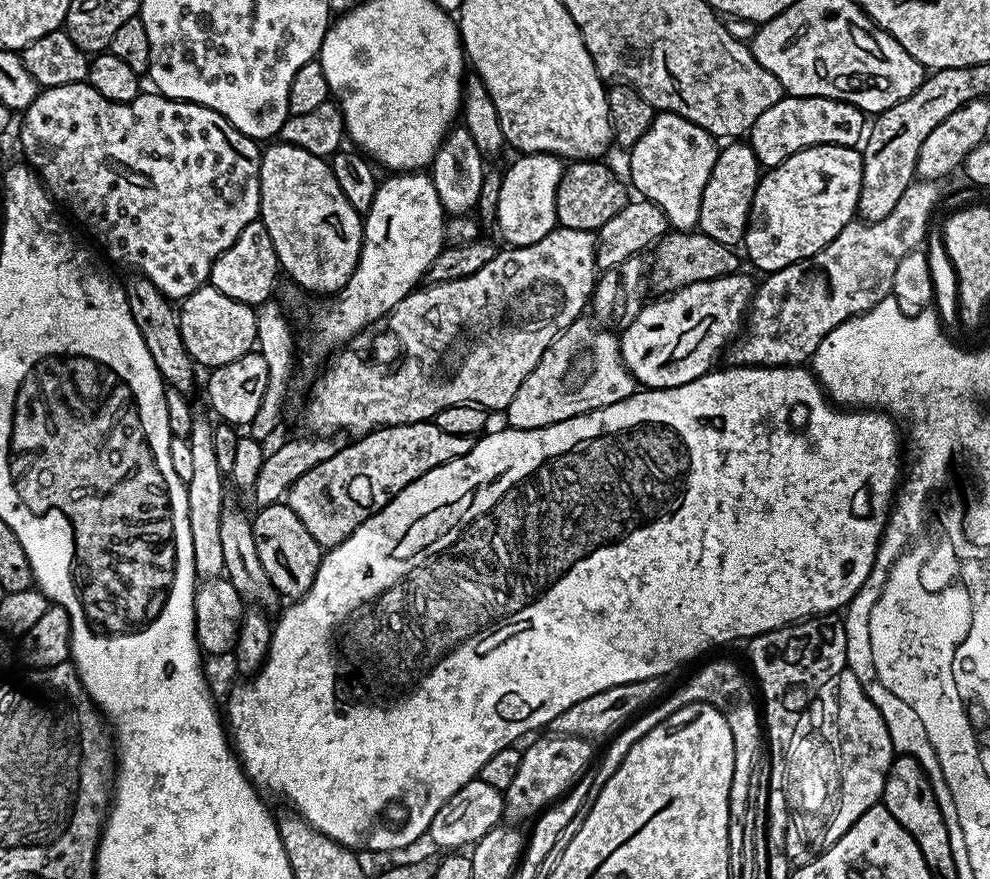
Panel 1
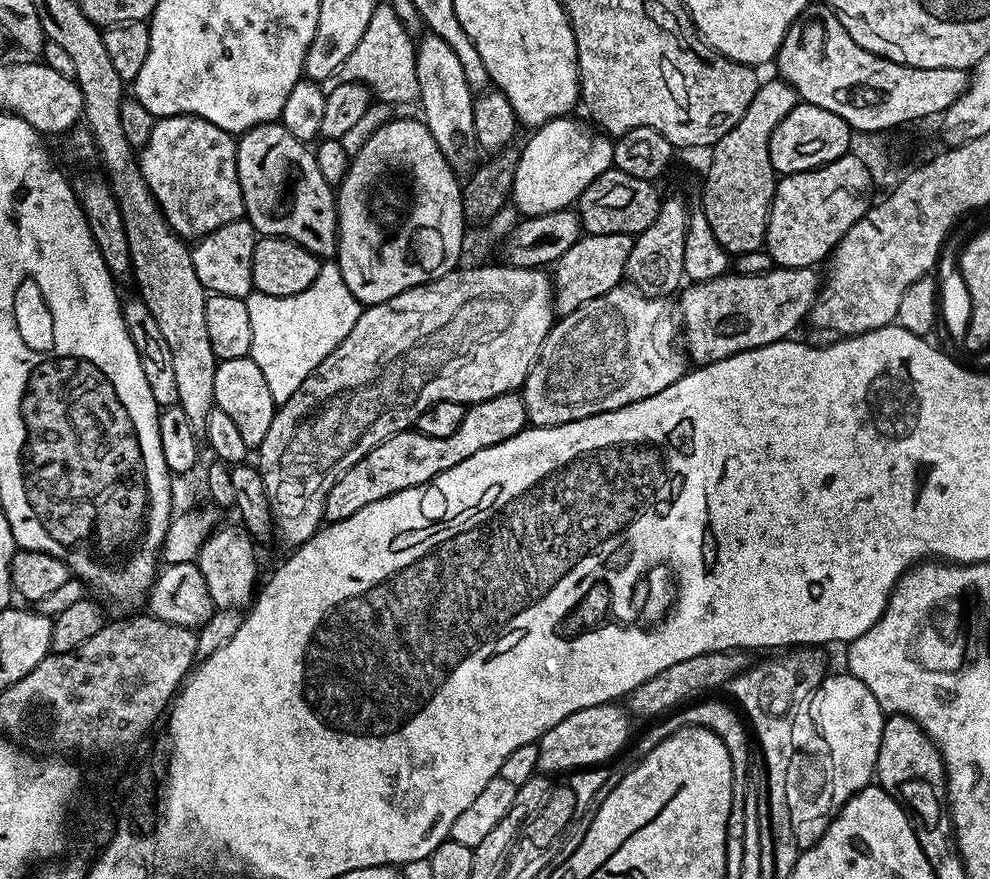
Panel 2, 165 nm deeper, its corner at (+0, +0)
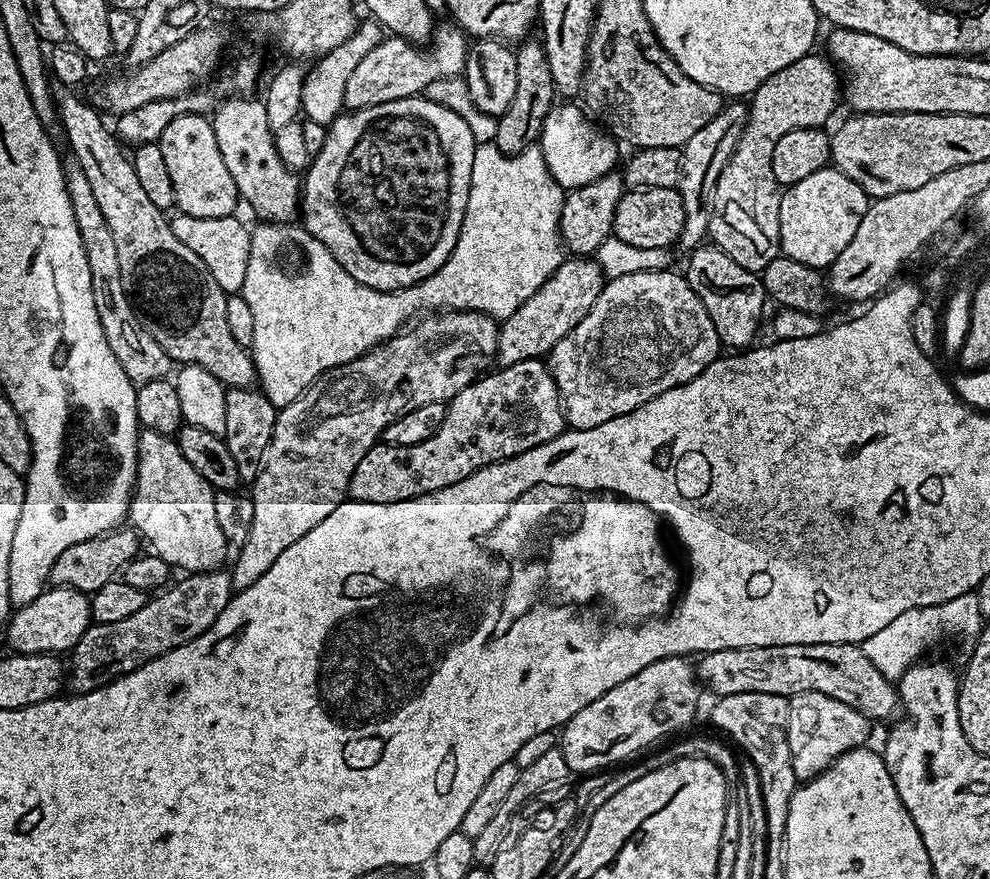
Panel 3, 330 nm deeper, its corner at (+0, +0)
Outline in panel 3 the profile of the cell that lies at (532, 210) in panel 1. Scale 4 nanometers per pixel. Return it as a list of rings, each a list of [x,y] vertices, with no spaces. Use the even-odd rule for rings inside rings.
[[[572,102],[562,103],[553,105],[550,114],[546,116],[538,147],[551,176],[561,188],[571,190],[588,185],[613,171],[620,160],[620,146],[616,138],[603,127],[597,126],[579,105],[576,107]]]

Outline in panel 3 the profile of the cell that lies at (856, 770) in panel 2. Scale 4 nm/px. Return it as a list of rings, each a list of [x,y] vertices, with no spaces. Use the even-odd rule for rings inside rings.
[[[803,692],[791,697],[788,701],[788,741],[797,781],[811,780],[842,754],[865,747],[869,743],[868,727],[868,717],[858,714],[858,710],[850,710],[846,702],[826,698],[826,694]]]

